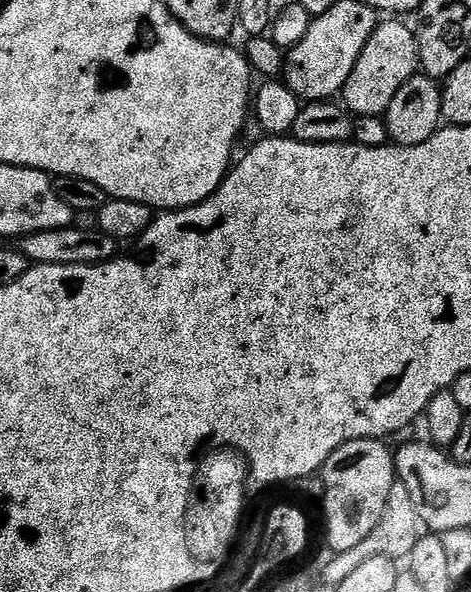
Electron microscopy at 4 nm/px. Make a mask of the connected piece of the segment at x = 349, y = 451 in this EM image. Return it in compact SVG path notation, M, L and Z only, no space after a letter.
M381 439L353 440L340 446L329 456L320 469L320 475L326 487L326 495L320 505L326 511L326 540L330 543L330 552L337 554L344 550L352 550L352 546L360 546L372 530L376 530L380 518L384 518L384 506L388 506L388 494L392 494L392 486L396 482L394 471L394 452L386 449Z

